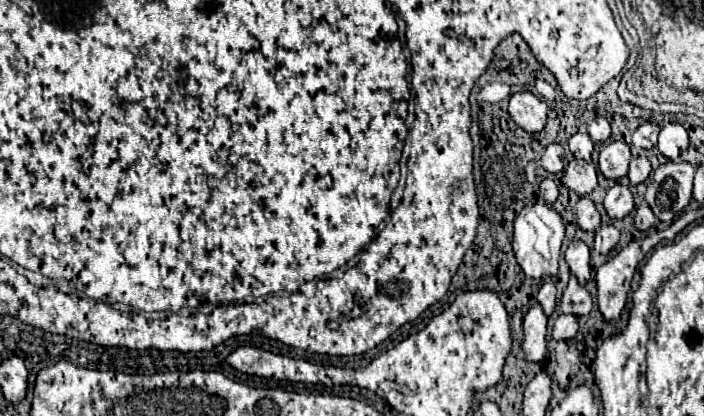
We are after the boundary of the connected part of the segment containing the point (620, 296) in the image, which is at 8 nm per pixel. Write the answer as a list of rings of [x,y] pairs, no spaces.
[[[643,240],[629,242],[611,260],[597,268],[597,304],[605,320],[619,318],[627,302],[627,292],[631,288],[633,274],[639,262],[645,258]]]

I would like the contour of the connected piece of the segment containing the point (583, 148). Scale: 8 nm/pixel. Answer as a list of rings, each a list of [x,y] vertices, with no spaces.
[[[577,132],[569,138],[569,150],[575,154],[575,158],[583,158],[583,160],[591,160],[591,152],[593,152],[593,142],[589,138],[589,134]]]

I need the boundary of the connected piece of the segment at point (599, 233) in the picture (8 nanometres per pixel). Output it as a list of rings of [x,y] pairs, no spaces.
[[[607,224],[595,230],[595,250],[597,252],[607,254],[617,242],[619,242],[619,230],[613,224]]]

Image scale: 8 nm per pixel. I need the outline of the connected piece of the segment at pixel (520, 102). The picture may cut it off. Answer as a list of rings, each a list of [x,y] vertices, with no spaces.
[[[515,92],[509,100],[509,114],[527,132],[539,132],[547,122],[547,104],[533,92]]]

